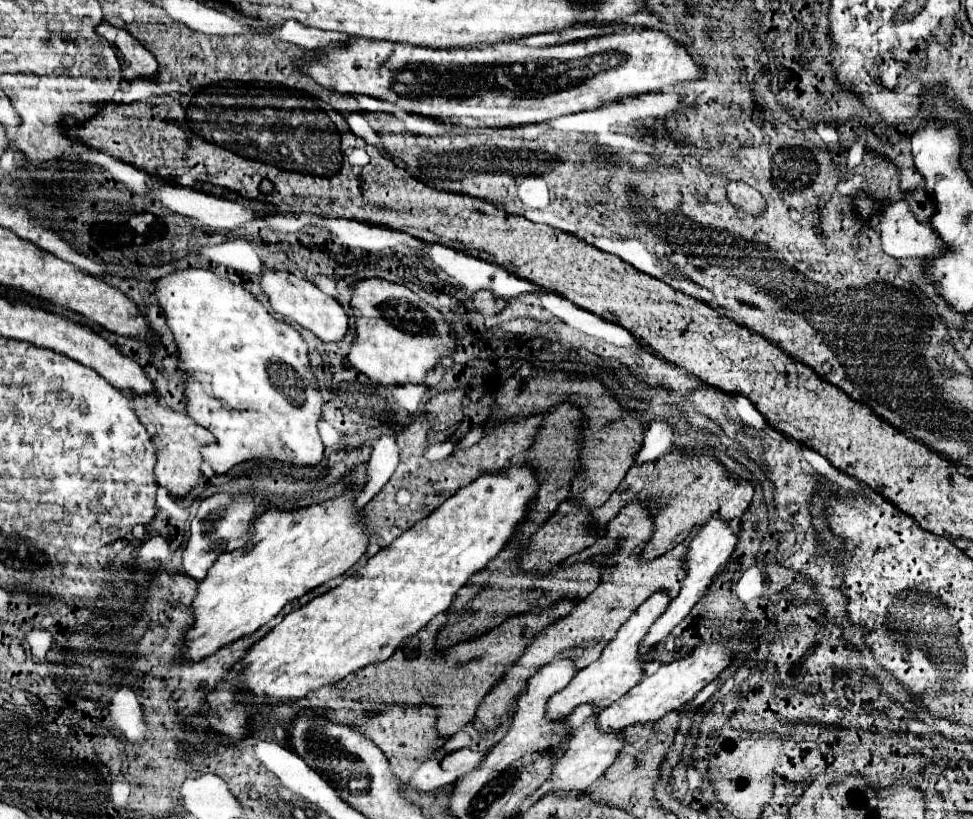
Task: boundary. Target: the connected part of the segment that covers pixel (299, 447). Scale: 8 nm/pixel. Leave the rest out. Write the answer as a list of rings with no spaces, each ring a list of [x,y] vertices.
[[[195,267],[175,269],[173,273],[157,279],[155,297],[157,297],[157,301],[165,313],[169,329],[173,331],[173,339],[177,345],[177,357],[179,357],[179,371],[185,373],[185,377],[187,377],[185,379],[185,411],[187,411],[187,415],[191,415],[191,419],[195,419],[195,423],[209,429],[217,439],[215,443],[201,447],[201,455],[211,465],[211,469],[215,473],[227,473],[233,465],[243,463],[247,459],[257,459],[257,457],[285,461],[289,465],[317,465],[323,459],[323,443],[321,443],[319,433],[317,433],[317,421],[321,419],[323,399],[321,399],[317,381],[311,373],[311,363],[307,357],[307,345],[301,339],[301,335],[289,323],[273,319],[269,315],[269,311],[251,293],[247,293],[241,285],[235,285],[227,279],[221,279],[217,273],[207,271],[207,269],[195,269]]]

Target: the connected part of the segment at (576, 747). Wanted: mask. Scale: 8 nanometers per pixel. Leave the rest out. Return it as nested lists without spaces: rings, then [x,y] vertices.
[[[583,703],[579,707],[575,707],[575,711],[567,717],[569,727],[573,727],[573,731],[571,731],[573,739],[571,739],[565,755],[553,769],[553,775],[551,775],[551,781],[553,781],[551,791],[553,793],[569,793],[569,791],[589,789],[607,771],[607,767],[611,767],[611,763],[621,753],[621,749],[627,745],[621,731],[603,733],[599,723],[595,723],[597,715],[599,715],[599,711],[591,703]]]

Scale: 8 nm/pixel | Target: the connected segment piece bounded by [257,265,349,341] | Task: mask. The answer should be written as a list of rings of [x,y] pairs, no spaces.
[[[263,265],[261,273],[259,273],[259,283],[261,283],[261,289],[263,293],[267,295],[269,299],[269,305],[271,309],[285,317],[285,319],[291,319],[293,323],[313,331],[321,341],[339,341],[345,331],[347,331],[347,313],[343,311],[343,307],[337,303],[337,299],[325,295],[317,285],[313,285],[311,281],[303,279],[303,277],[297,277],[289,271],[279,271],[279,269],[269,269]]]

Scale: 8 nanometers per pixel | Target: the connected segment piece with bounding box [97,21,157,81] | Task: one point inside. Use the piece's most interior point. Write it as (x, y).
(136, 61)

